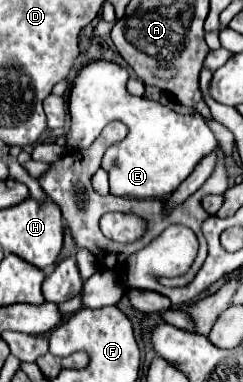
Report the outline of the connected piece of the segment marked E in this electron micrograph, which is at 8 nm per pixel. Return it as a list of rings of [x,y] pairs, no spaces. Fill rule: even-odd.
[[[105,59],[89,61],[79,69],[69,93],[71,127],[67,149],[87,149],[99,135],[95,131],[101,131],[109,121],[125,123],[129,129],[125,141],[109,147],[101,161],[101,167],[109,171],[111,193],[117,197],[165,199],[217,147],[217,139],[197,111],[193,115],[181,115],[153,99],[129,95],[125,89],[127,77],[125,67]],[[113,159],[117,159],[115,167]]]

